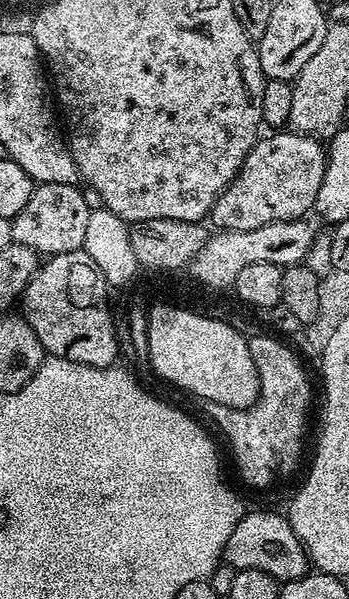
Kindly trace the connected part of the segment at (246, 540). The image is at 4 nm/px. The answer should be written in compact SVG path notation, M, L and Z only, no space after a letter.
M260 509L257 513L245 512L241 521L230 531L230 539L226 539L226 547L222 554L225 565L233 565L237 571L242 569L264 570L271 577L283 583L303 577L309 572L310 562L304 545L296 538L287 516L267 513Z

